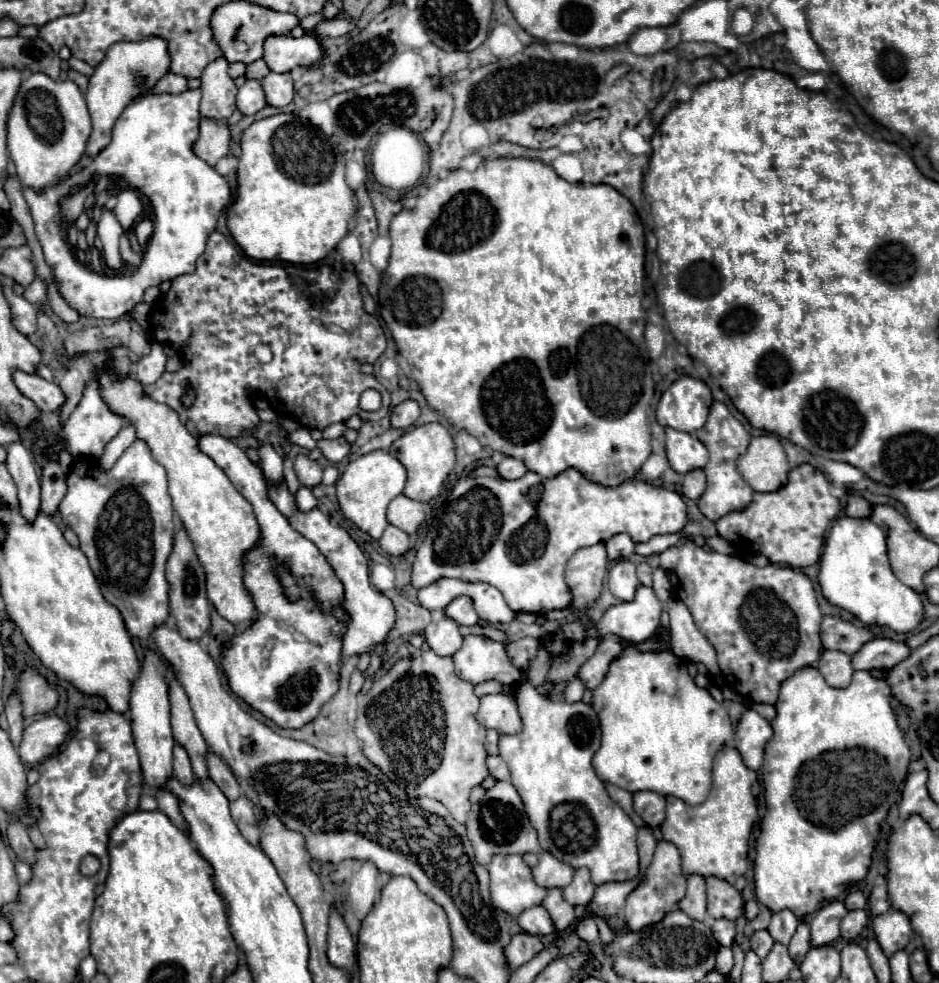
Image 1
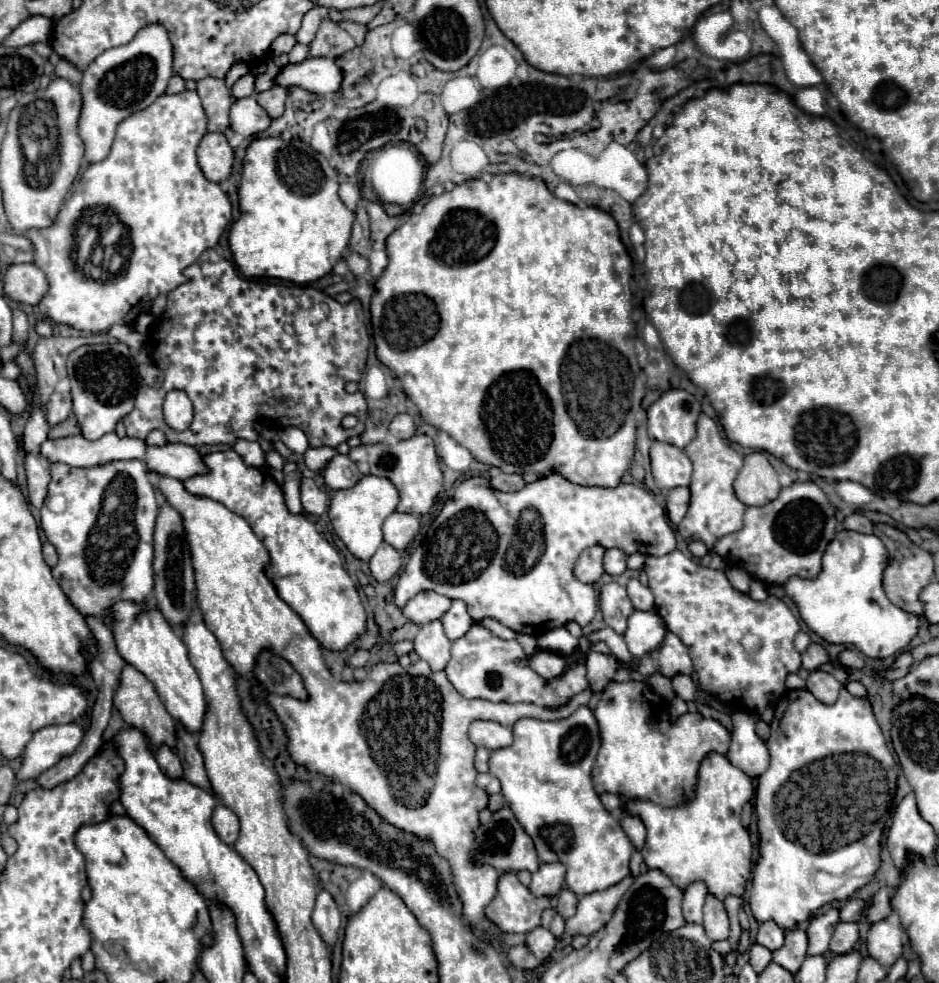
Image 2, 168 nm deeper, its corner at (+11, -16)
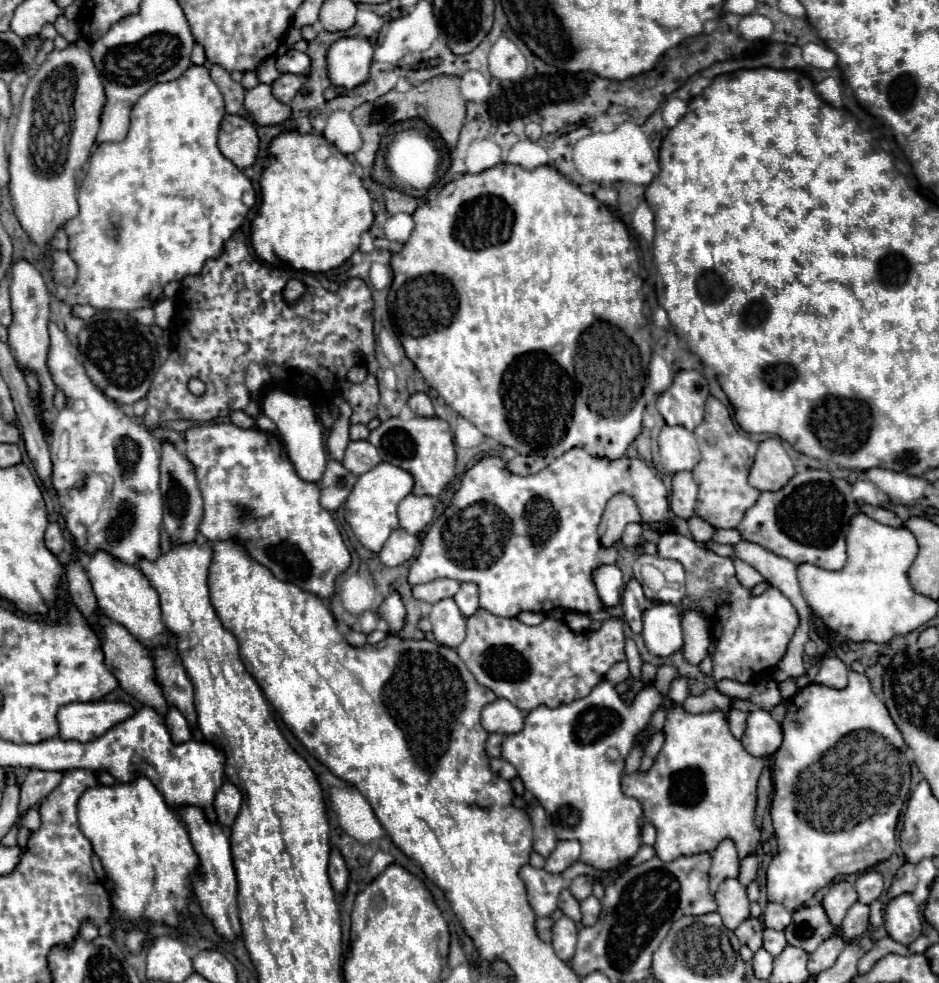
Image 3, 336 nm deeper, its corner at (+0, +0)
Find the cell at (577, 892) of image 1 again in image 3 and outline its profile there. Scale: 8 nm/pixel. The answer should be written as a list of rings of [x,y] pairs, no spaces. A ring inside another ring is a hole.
[[[577,876],[573,882],[571,882],[571,886],[569,886],[569,890],[573,892],[573,896],[581,902],[581,900],[585,900],[587,896],[591,896],[591,888],[593,888],[593,884],[587,880],[587,876]]]

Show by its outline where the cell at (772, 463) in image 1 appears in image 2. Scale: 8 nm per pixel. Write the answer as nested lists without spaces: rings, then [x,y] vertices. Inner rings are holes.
[[[752,452],[744,458],[744,466],[734,480],[734,492],[746,506],[764,506],[778,496],[778,474],[762,452]]]

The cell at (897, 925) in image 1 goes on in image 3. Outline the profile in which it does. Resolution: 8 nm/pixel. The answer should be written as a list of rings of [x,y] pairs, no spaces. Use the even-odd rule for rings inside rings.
[[[911,894],[895,896],[885,908],[885,928],[889,936],[901,944],[911,944],[921,936],[923,914]]]

